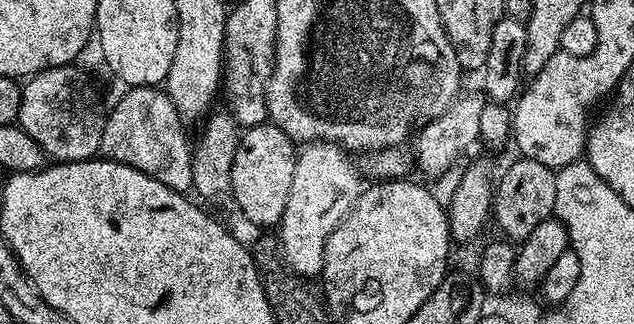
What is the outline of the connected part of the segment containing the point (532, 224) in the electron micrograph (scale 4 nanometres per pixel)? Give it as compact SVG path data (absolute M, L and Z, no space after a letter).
M515 157L515 162L497 179L494 188L494 204L492 218L503 230L507 239L521 244L532 231L544 220L548 220L554 212L556 204L556 173L544 164L536 164L536 160Z

